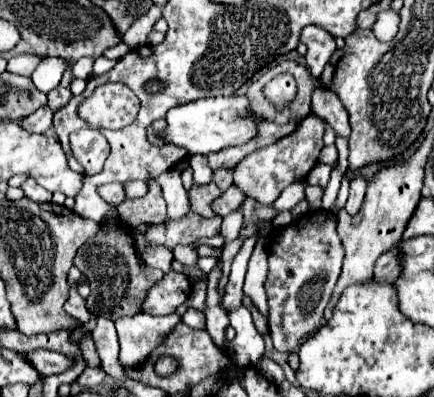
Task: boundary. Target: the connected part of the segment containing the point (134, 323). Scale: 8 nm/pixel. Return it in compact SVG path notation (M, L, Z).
M136 313L134 317L120 317L114 321L120 341L120 365L138 365L152 353L152 349L168 335L168 329L180 321L178 315L152 317Z

